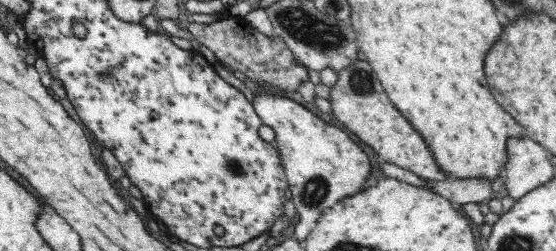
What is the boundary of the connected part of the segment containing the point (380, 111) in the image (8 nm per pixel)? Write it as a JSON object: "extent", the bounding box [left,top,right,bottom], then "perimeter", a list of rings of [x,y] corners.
{"extent":[328,59,447,181],"perimeter":[[[355,59],[347,68],[340,70],[335,85],[330,87],[328,100],[337,121],[341,121],[357,139],[371,147],[383,161],[399,165],[424,179],[443,181],[447,177],[437,169],[437,163],[433,161],[427,143],[423,147],[421,135],[395,109],[369,62]]]}

